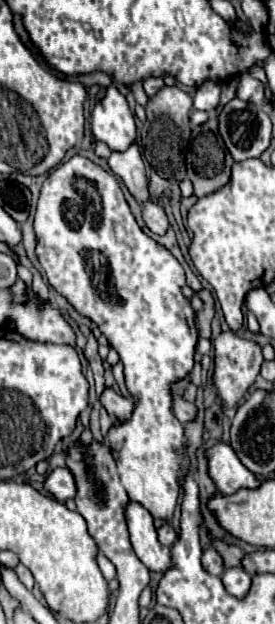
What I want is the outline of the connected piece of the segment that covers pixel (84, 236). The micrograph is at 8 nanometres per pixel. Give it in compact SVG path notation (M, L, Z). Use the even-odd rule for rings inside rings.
M82 155L60 163L44 181L34 215L34 231L38 241L36 255L50 285L80 315L98 325L100 333L108 339L110 347L118 351L124 363L126 387L132 395L134 411L128 421L116 421L106 437L122 485L132 501L142 503L154 517L170 521L180 493L178 477L184 451L184 427L172 411L172 385L192 371L198 341L194 309L182 295L186 283L184 269L164 245L156 243L138 227L118 179Z

